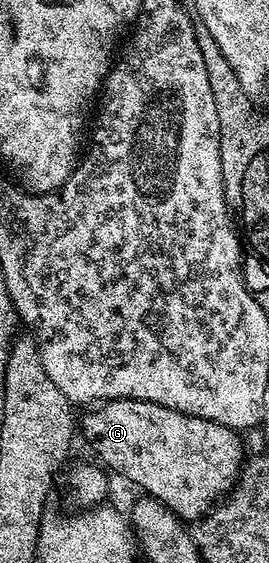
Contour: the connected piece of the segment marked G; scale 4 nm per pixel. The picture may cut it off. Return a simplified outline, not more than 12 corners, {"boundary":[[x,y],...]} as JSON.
{"boundary":[[107,400],[80,436],[183,522],[242,473],[233,428]]}

